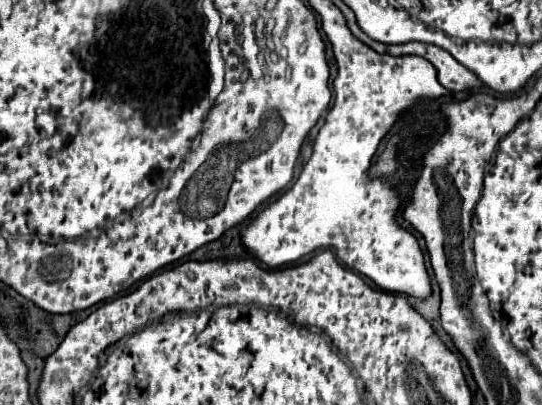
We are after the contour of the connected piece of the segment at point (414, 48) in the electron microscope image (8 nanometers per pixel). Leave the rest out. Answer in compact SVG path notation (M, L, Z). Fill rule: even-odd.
M403 43L403 45L399 45L399 55L419 55L419 57L427 59L429 63L433 63L433 67L437 69L439 83L449 91L465 91L475 85L481 85L481 81L473 73L469 73L447 51L443 51L435 45Z

